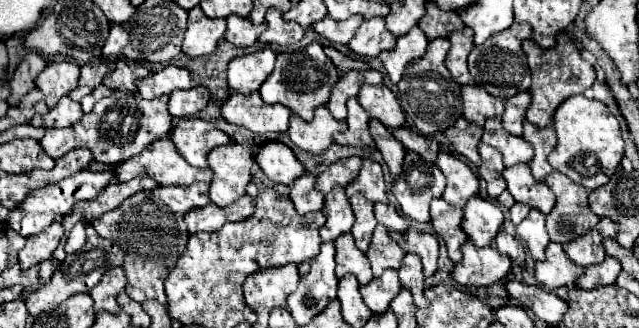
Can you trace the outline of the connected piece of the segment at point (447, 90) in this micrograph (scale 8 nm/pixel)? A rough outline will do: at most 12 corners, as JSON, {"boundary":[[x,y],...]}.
{"boundary":[[447,38],[405,68],[399,102],[421,134],[463,116]]}

